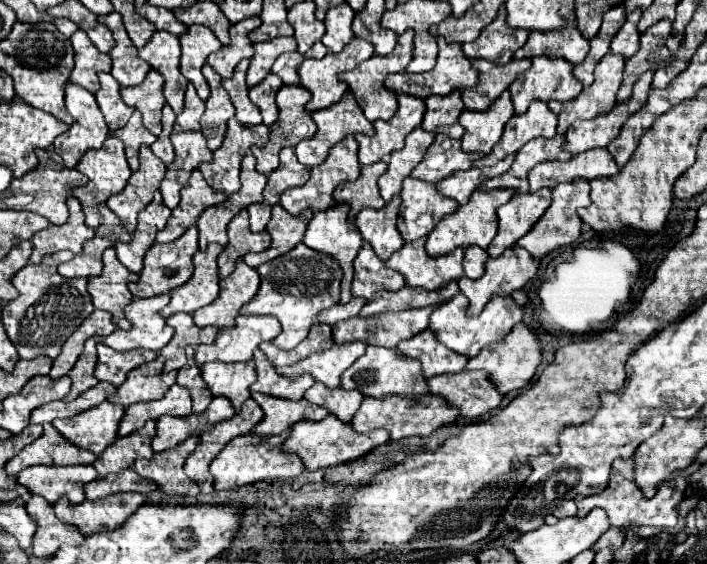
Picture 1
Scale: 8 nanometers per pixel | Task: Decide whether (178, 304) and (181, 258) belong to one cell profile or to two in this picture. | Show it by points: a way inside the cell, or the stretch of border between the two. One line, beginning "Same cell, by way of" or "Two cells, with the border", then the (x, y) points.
Two cells, with the border (169, 293), (172, 289), (181, 287), (186, 281), (190, 280), (193, 273), (192, 257), (199, 250)

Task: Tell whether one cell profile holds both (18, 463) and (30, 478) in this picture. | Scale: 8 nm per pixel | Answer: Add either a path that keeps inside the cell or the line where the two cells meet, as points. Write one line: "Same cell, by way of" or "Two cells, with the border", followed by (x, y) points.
Two cells, with the border (17, 478), (17, 476), (24, 469), (33, 466), (60, 466), (65, 467), (67, 469)

